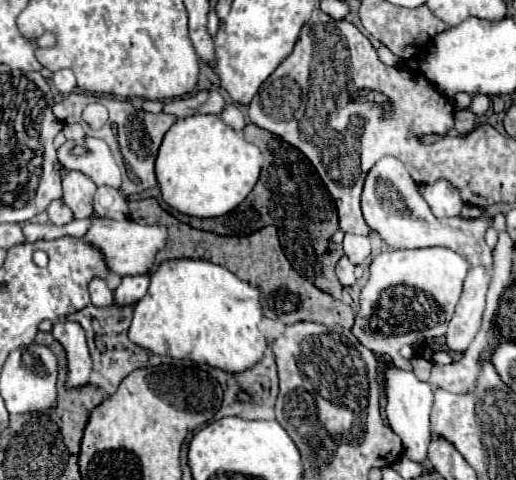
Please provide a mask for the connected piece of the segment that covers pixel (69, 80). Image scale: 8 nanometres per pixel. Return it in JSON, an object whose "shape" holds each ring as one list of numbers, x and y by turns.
{"shape":[[59,69,59,71,53,75,53,83,55,83,55,87,57,87,63,95,75,91,75,87,77,87,75,75,73,75,71,69]]}

